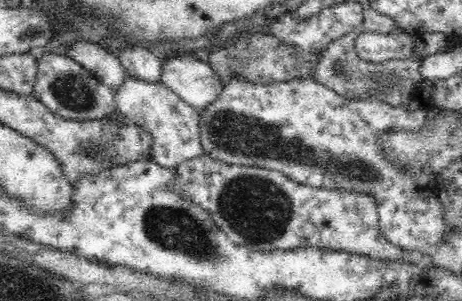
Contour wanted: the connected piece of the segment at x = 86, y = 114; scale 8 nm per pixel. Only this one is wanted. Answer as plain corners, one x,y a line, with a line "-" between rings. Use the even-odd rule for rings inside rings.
47,52
38,60
38,80
33,92
52,114
69,121
111,118
117,112
114,90
100,84
91,73
67,55

